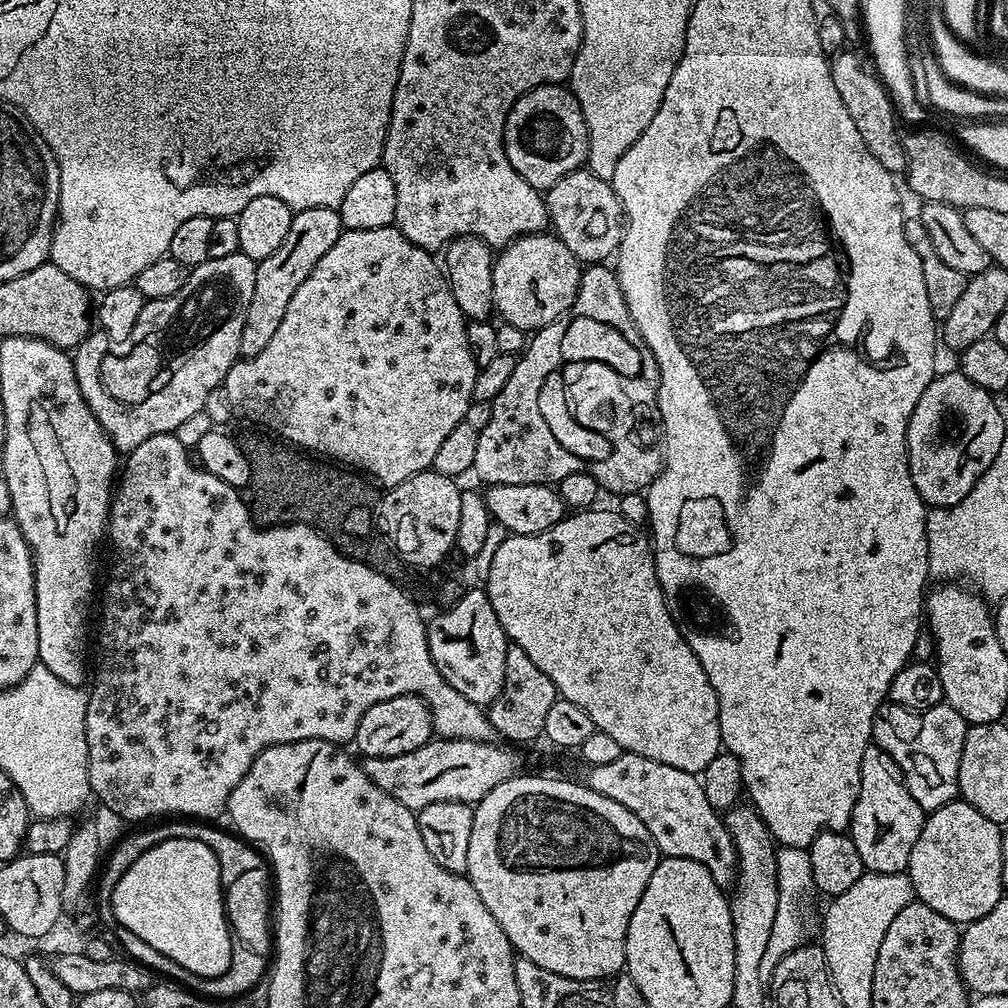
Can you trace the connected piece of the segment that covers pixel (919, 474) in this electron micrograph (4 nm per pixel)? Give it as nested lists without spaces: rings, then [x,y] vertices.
[[[959,370],[937,375],[926,386],[908,423],[908,469],[925,505],[949,508],[962,502],[978,478],[986,474],[1006,434],[996,400],[993,393],[975,385]]]

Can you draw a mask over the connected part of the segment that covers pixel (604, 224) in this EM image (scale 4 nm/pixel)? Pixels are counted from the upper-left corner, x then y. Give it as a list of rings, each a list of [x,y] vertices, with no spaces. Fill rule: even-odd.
[[[577,170],[558,178],[543,193],[551,231],[585,265],[598,264],[615,257],[626,227],[624,208],[609,181],[587,170]]]

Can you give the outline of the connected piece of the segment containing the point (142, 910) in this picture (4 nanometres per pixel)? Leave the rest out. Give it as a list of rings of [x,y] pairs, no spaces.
[[[190,838],[158,842],[124,868],[124,876],[118,878],[110,900],[117,925],[138,934],[146,946],[154,946],[170,962],[178,962],[178,966],[203,979],[226,974],[234,937],[224,907],[218,858],[206,842]]]

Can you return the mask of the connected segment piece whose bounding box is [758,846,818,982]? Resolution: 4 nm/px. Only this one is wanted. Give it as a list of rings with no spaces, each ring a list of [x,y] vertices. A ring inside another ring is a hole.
[[[782,846],[776,852],[776,873],[778,874],[778,914],[774,914],[774,927],[760,961],[760,977],[765,982],[771,981],[774,970],[786,954],[798,950],[809,943],[818,932],[818,893],[814,886],[814,874],[810,870],[810,854],[807,848]]]

